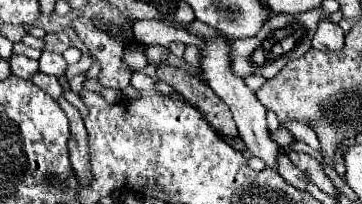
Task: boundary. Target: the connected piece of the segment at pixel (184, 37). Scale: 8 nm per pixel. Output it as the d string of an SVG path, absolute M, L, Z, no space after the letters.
M141 20L141 22L135 22L133 24L133 34L135 34L135 40L143 46L169 46L171 42L183 42L183 44L201 44L201 40L185 30L179 30L179 28L173 28L173 26L167 26L163 22L157 22L157 20Z

